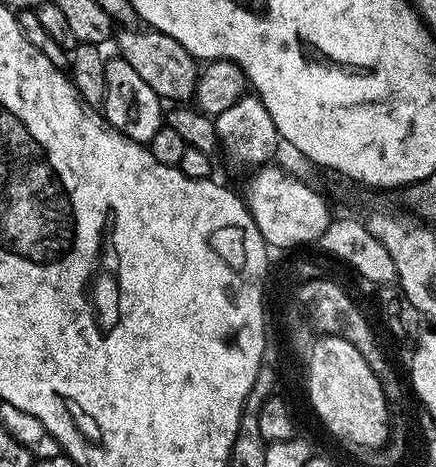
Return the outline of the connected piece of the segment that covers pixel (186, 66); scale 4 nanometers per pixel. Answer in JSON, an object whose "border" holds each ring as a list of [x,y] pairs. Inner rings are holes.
{"border":[[[124,28],[116,38],[118,56],[154,88],[154,92],[161,100],[172,101],[172,104],[184,104],[196,93],[196,79],[198,77],[198,62],[192,54],[178,40],[166,36],[160,30],[151,28]]]}

